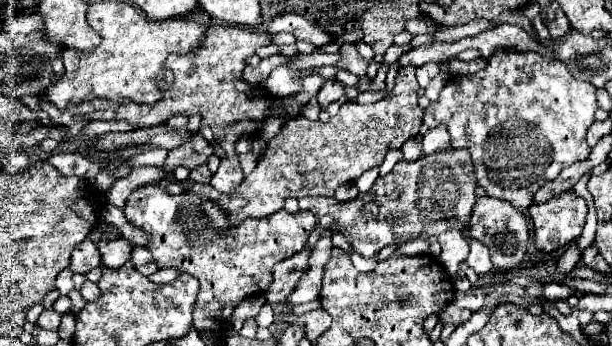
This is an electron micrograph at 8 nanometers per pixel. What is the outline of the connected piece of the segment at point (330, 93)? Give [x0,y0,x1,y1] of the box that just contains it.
[318,81,344,109]

